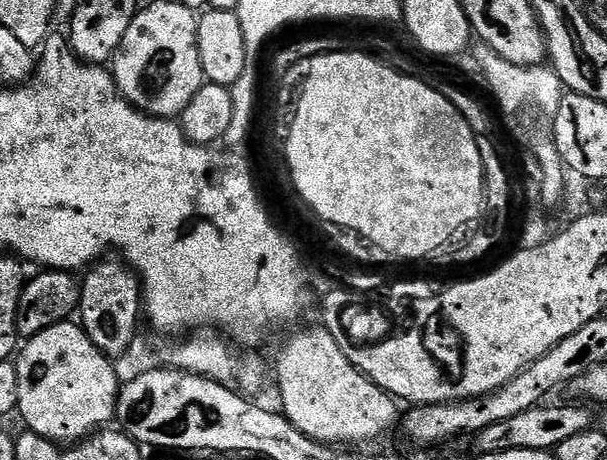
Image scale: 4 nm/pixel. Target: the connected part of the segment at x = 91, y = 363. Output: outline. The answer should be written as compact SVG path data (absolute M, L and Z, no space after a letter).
M68 320L45 328L26 339L17 354L18 417L23 417L30 433L50 438L55 444L86 439L116 417L121 379L115 375L115 366L89 340L82 325Z

